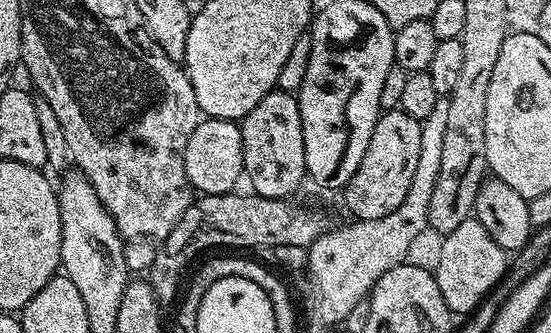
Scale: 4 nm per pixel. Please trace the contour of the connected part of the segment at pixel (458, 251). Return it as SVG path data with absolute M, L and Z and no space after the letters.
M474 216L466 218L453 228L453 232L442 237L441 260L433 272L437 288L441 288L441 296L452 315L466 316L478 308L483 297L501 280L507 270L509 254L489 236L489 232L485 232L485 228L481 228Z

